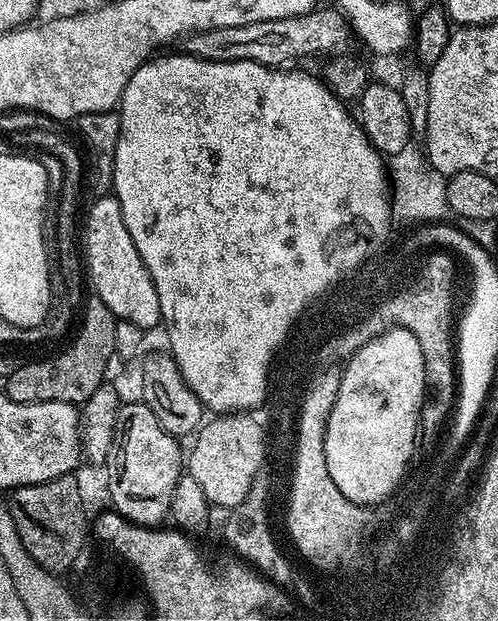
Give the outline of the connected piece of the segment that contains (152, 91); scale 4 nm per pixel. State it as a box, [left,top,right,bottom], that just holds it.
[113,54,387,412]

